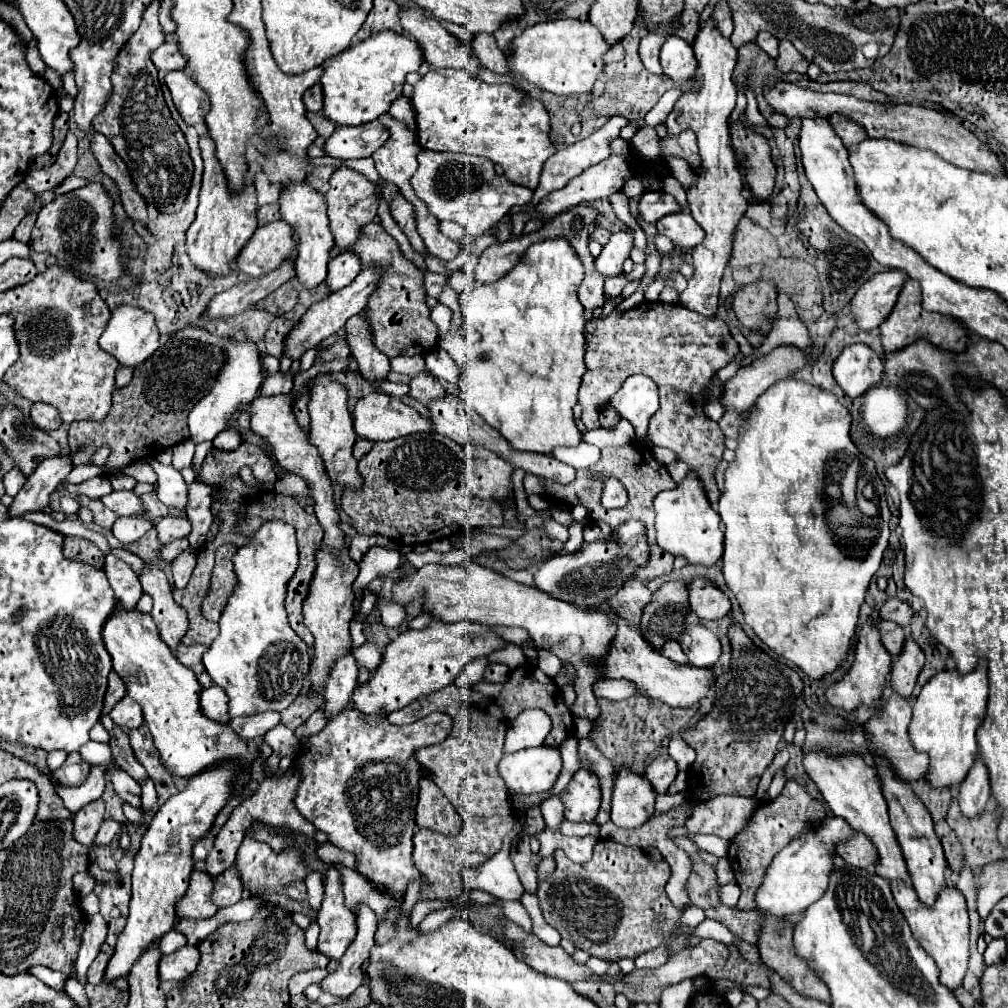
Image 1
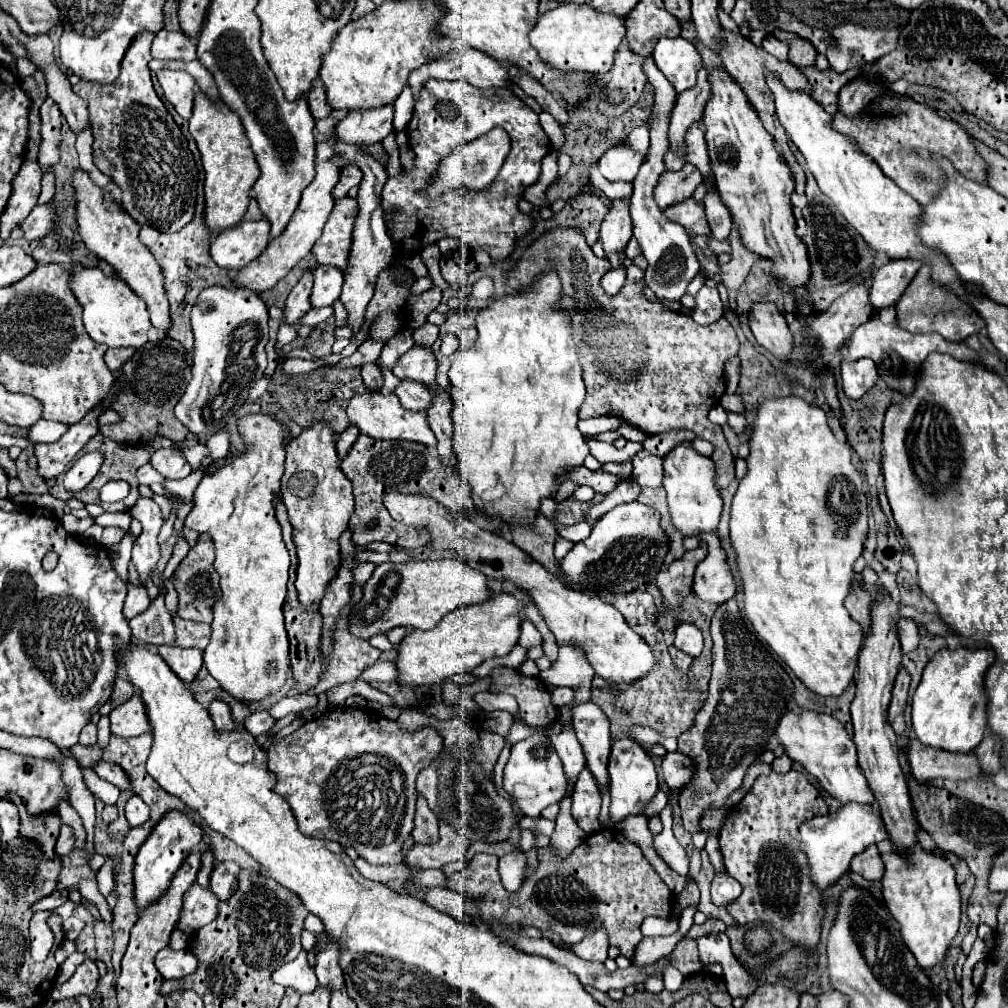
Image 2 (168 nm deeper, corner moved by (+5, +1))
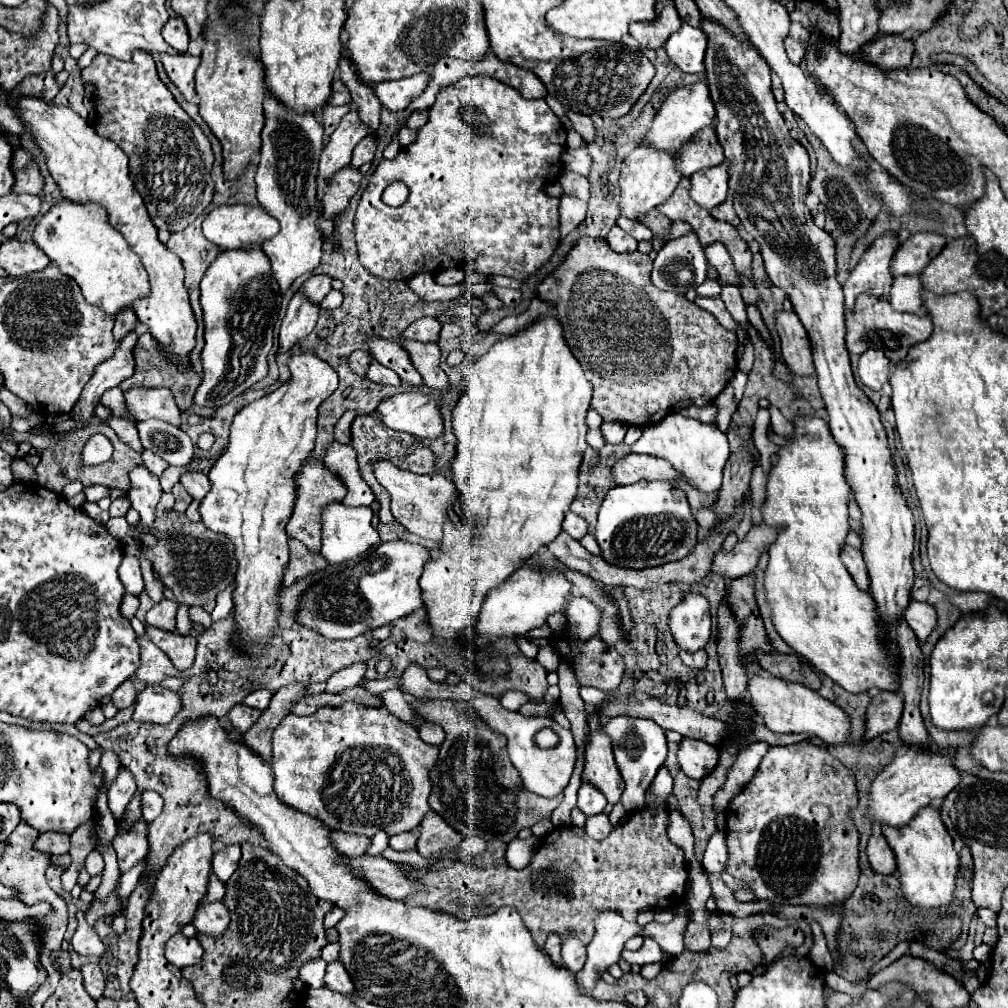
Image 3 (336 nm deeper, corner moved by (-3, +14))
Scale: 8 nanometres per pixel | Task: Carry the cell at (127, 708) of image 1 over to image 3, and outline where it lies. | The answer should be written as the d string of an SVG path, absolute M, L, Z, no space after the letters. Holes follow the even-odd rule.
M148 684L136 698L136 710L132 718L138 722L170 724L172 718L180 712L180 708L182 702L176 692L158 684Z

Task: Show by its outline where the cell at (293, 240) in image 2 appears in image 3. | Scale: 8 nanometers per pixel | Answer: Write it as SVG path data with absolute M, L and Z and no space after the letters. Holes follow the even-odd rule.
M352 108L338 124L334 134L330 136L330 142L324 146L322 156L320 156L320 174L322 178L318 180L318 198L322 198L324 188L326 188L326 178L342 170L344 166L350 164L350 156L354 146L368 136L368 126L360 120L360 114L356 108Z

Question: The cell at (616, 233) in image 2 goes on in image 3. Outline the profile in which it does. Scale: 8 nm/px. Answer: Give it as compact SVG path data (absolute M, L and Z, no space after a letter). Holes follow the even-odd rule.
M636 148L622 164L620 214L626 218L638 218L638 214L660 206L664 200L668 200L668 196L672 196L680 178L680 172L676 172L676 156L656 152L656 148Z

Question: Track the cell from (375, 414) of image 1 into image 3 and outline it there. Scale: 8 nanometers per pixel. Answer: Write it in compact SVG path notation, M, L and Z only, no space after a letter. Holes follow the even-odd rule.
M408 392L380 402L382 422L392 430L408 432L416 438L438 438L444 434L444 420L436 398Z

